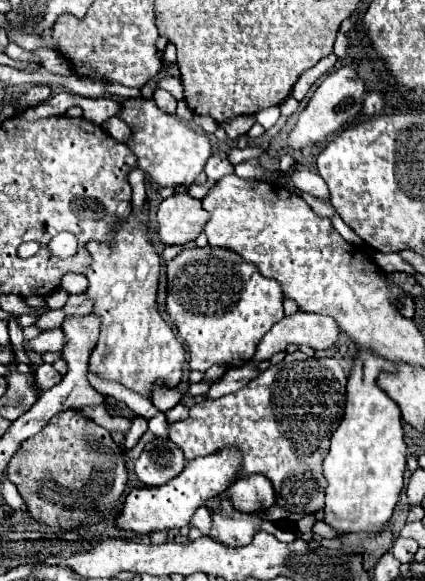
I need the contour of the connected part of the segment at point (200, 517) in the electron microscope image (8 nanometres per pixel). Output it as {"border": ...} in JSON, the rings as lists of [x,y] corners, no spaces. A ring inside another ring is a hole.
{"border":[[[200,506],[200,508],[196,510],[196,514],[192,516],[190,524],[196,526],[202,534],[210,534],[210,530],[212,530],[212,514],[210,514],[204,506]]]}

